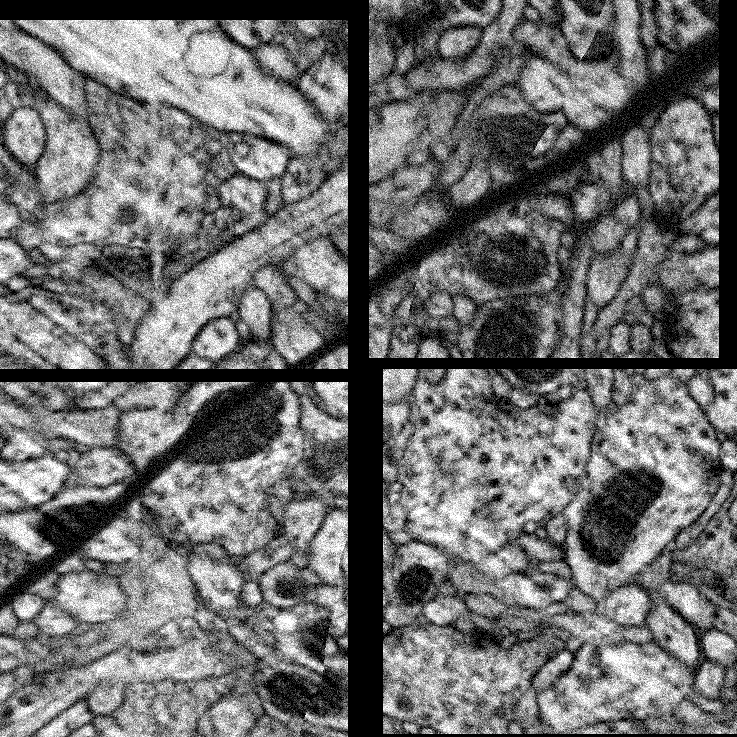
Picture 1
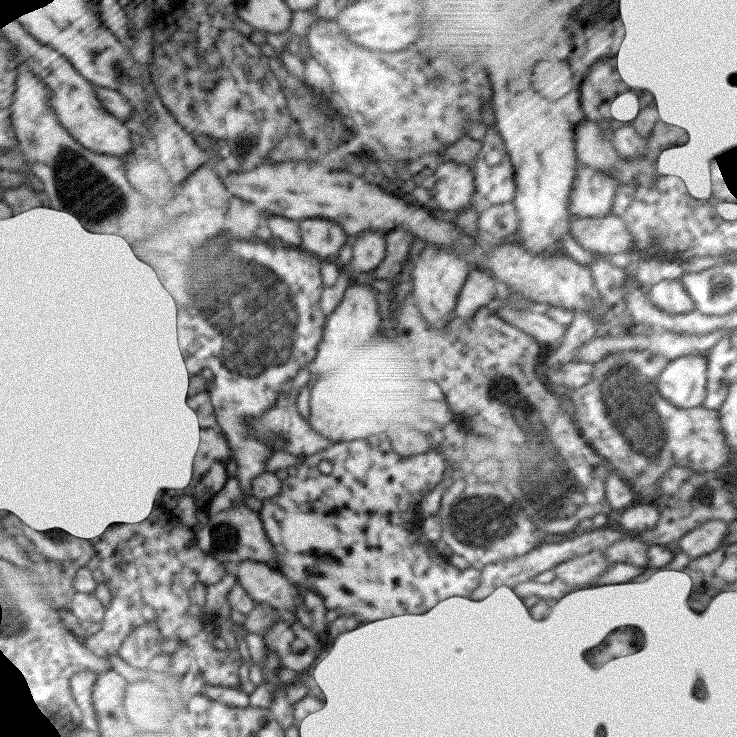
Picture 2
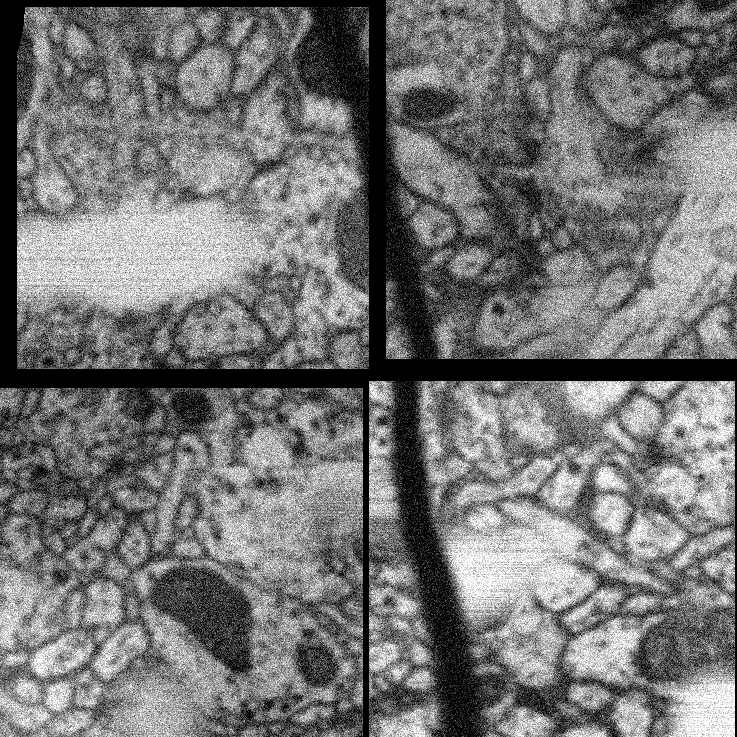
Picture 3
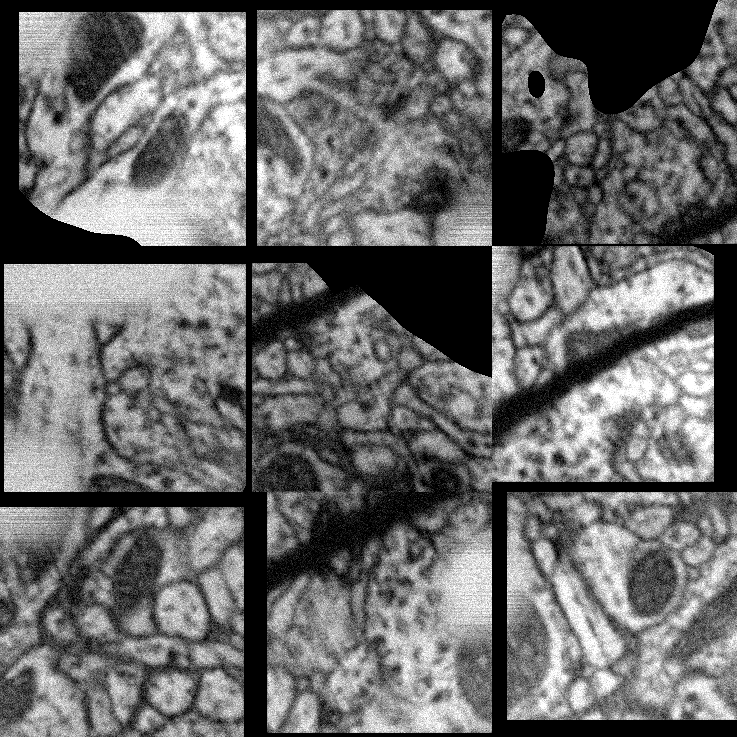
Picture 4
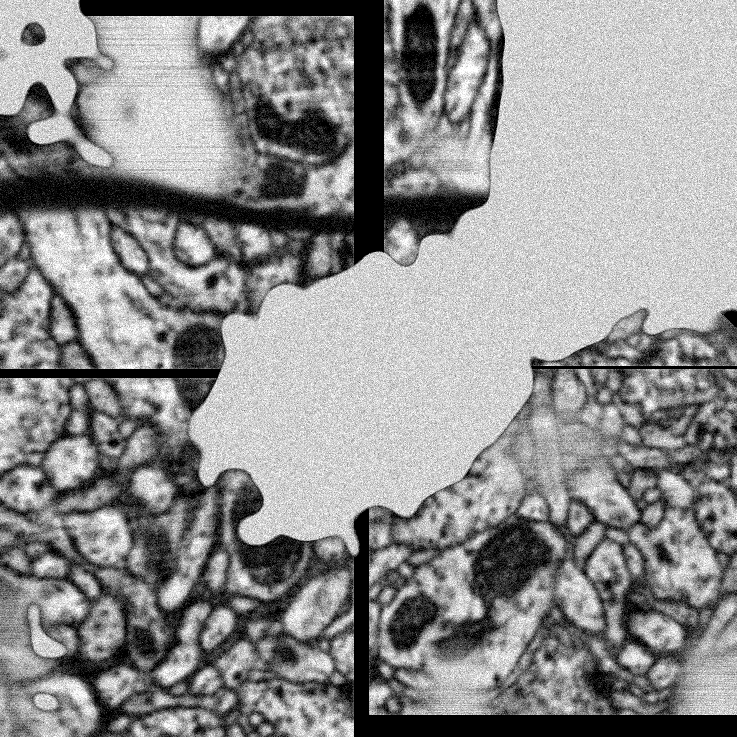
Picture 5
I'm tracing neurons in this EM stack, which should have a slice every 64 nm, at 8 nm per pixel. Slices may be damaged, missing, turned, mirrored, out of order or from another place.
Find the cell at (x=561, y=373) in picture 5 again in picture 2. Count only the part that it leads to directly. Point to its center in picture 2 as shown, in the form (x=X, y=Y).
(x=263, y=584)

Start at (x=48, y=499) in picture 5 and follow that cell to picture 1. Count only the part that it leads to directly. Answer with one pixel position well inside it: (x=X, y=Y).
(x=477, y=0)

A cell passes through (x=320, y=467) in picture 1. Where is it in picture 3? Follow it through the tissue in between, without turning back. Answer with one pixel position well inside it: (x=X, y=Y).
(x=344, y=350)

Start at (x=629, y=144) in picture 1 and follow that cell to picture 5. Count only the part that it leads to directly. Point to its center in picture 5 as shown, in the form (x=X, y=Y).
(x=180, y=667)

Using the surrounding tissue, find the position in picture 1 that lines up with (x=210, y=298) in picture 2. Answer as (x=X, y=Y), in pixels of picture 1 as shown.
(x=211, y=445)

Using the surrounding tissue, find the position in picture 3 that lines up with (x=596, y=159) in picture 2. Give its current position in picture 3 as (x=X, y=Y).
(x=710, y=336)

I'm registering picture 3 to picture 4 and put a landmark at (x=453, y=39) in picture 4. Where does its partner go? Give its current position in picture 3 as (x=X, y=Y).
(x=544, y=282)

